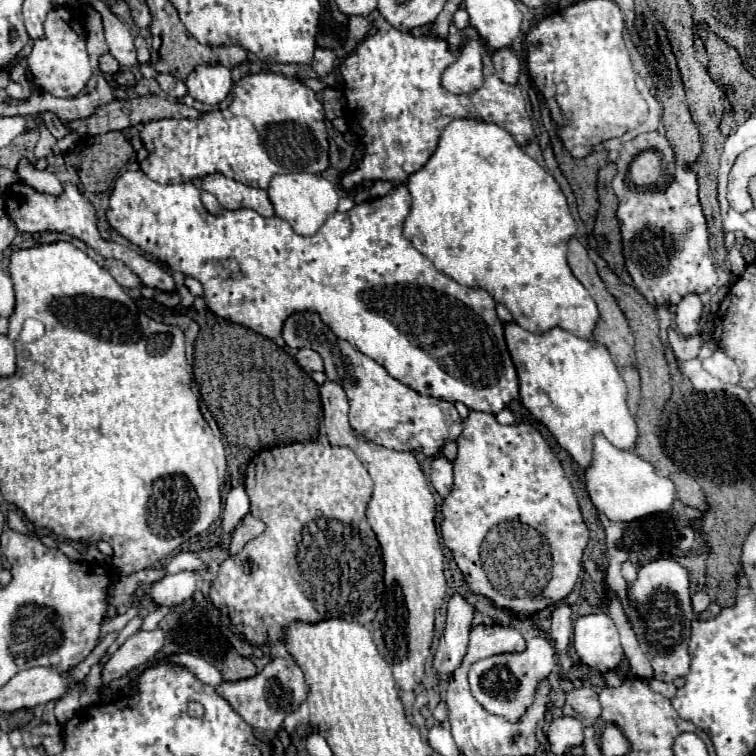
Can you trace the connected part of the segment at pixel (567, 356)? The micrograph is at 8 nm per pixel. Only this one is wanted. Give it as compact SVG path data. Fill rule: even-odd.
M516 323L504 325L504 335L508 343L508 351L512 355L514 367L518 371L520 381L520 399L522 405L540 421L544 423L550 433L556 437L558 445L568 451L568 455L582 467L588 469L592 463L592 439L594 435L602 433L614 447L632 451L638 439L636 431L636 413L630 415L626 407L626 385L620 377L608 349L600 343L592 343L586 339L580 339L560 327L546 331L544 335L534 335L526 329L522 329Z

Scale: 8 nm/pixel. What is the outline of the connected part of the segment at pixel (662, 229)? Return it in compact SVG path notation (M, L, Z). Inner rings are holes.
M656 131L636 135L632 141L624 143L620 157L616 161L618 173L612 181L612 189L620 201L618 219L622 229L626 269L634 279L636 289L648 299L650 305L676 305L688 293L706 293L716 281L716 269L708 245L706 219L698 201L698 183L692 169L678 167L674 163L674 153L668 139ZM642 151L660 151L664 167L674 171L662 189L642 189L638 191L628 183L628 167L632 159Z

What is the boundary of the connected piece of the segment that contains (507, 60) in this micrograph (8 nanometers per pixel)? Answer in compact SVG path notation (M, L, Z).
M506 47L506 49L498 49L492 53L492 61L494 61L494 69L496 75L504 81L504 83L516 83L518 81L518 73L520 73L520 61L516 57L516 53Z

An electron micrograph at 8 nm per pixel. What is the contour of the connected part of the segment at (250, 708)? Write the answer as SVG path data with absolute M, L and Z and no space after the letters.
M274 657L258 675L236 681L236 683L224 681L216 687L216 693L230 703L230 707L252 727L254 735L260 741L270 743L276 737L276 733L280 731L284 717L290 715L292 711L296 711L304 703L304 699L308 695L308 685L304 681L302 669L298 667L298 663L294 659Z

